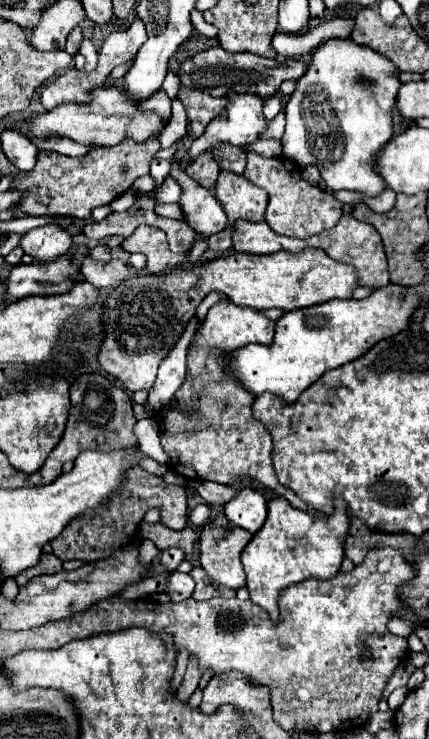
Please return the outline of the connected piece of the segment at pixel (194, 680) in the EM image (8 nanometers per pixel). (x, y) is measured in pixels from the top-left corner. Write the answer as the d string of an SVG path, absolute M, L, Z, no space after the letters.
M190 657L187 670L182 684L177 689L176 697L180 701L187 701L193 692L197 689L201 673L198 669L198 662L196 657Z

